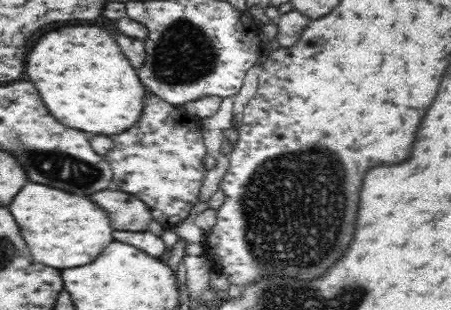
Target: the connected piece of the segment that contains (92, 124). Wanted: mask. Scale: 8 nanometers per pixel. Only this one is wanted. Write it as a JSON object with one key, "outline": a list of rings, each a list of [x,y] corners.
{"outline":[[[65,26],[59,30],[51,30],[43,34],[31,52],[27,54],[27,76],[31,82],[35,82],[45,106],[49,112],[65,126],[73,128],[89,128],[83,132],[93,132],[113,137],[135,124],[139,120],[145,100],[148,95],[146,88],[137,78],[137,70],[129,64],[129,60],[119,50],[115,38],[99,26]]]}

